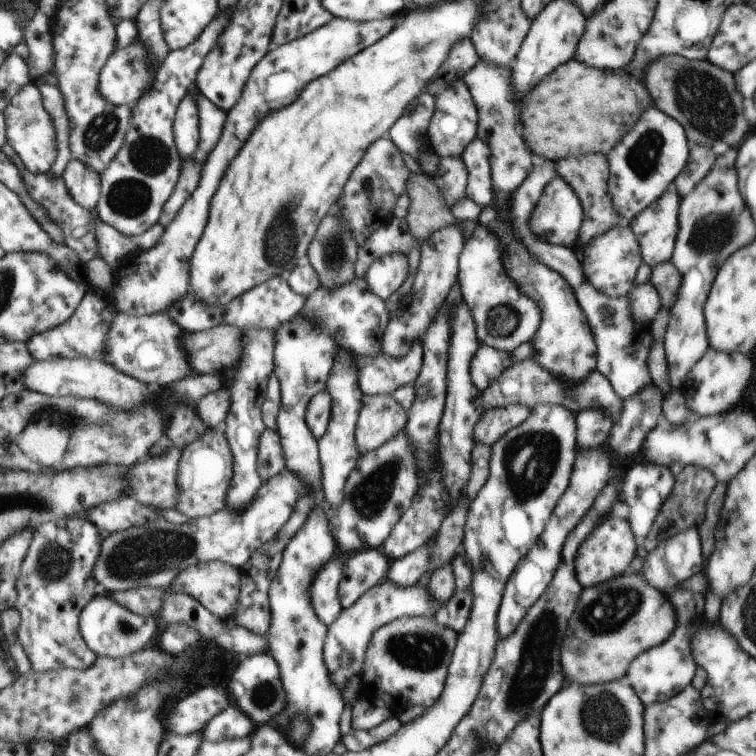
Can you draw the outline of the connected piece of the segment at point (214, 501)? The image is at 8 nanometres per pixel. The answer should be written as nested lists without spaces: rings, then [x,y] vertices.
[[[223,427],[209,428],[181,452],[177,468],[178,500],[175,508],[190,519],[210,516],[225,508],[225,498],[233,475],[233,454]]]

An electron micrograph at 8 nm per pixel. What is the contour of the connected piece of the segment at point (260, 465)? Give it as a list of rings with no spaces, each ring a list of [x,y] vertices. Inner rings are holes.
[[[266,429],[259,438],[257,452],[257,469],[265,482],[285,469],[285,456],[279,434]]]

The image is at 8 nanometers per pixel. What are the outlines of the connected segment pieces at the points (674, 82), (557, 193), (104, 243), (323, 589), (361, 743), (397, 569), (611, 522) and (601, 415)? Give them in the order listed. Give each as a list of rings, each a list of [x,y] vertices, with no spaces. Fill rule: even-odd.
[[[680,55],[659,56],[647,67],[645,66],[644,84],[648,84],[648,92],[654,104],[662,112],[675,118],[685,130],[689,142],[712,148],[716,142],[726,142],[728,146],[738,148],[744,136],[750,130],[748,120],[744,120],[743,96],[737,89],[735,76],[723,68],[717,67],[708,59],[692,60]]]
[[[560,176],[553,178],[542,191],[536,206],[533,208],[529,228],[534,236],[550,244],[574,246],[577,242],[583,219],[583,208],[580,199],[572,187]]]
[[[96,213],[93,214],[93,219],[99,256],[108,262],[111,268],[115,267],[118,262],[128,262],[141,251],[155,247],[164,230],[164,226],[158,222],[138,236],[124,236],[113,226],[102,222]]]
[[[332,557],[313,578],[311,603],[316,616],[325,625],[332,624],[344,610],[338,596],[343,567],[342,560]]]
[[[398,716],[388,717],[382,724],[371,729],[352,729],[348,735],[342,737],[346,750],[358,752],[370,748],[375,744],[388,740],[398,732],[403,722]]]
[[[427,547],[419,548],[417,551],[403,556],[400,560],[394,560],[386,572],[386,580],[390,580],[401,587],[416,585],[424,578],[429,562]]]
[[[606,516],[592,529],[588,538],[580,545],[575,558],[576,576],[582,588],[590,588],[600,582],[612,580],[612,578],[620,576],[620,572],[624,574],[636,556],[638,542],[639,540],[633,535],[627,520],[618,516]]]
[[[583,408],[577,417],[577,450],[598,448],[612,430],[612,420],[599,408]]]

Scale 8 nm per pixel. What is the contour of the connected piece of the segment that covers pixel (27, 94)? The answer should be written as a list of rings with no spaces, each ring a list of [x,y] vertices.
[[[30,82],[23,86],[3,110],[6,124],[7,143],[23,160],[31,173],[48,173],[58,156],[57,134],[48,111],[44,108],[38,87]]]

